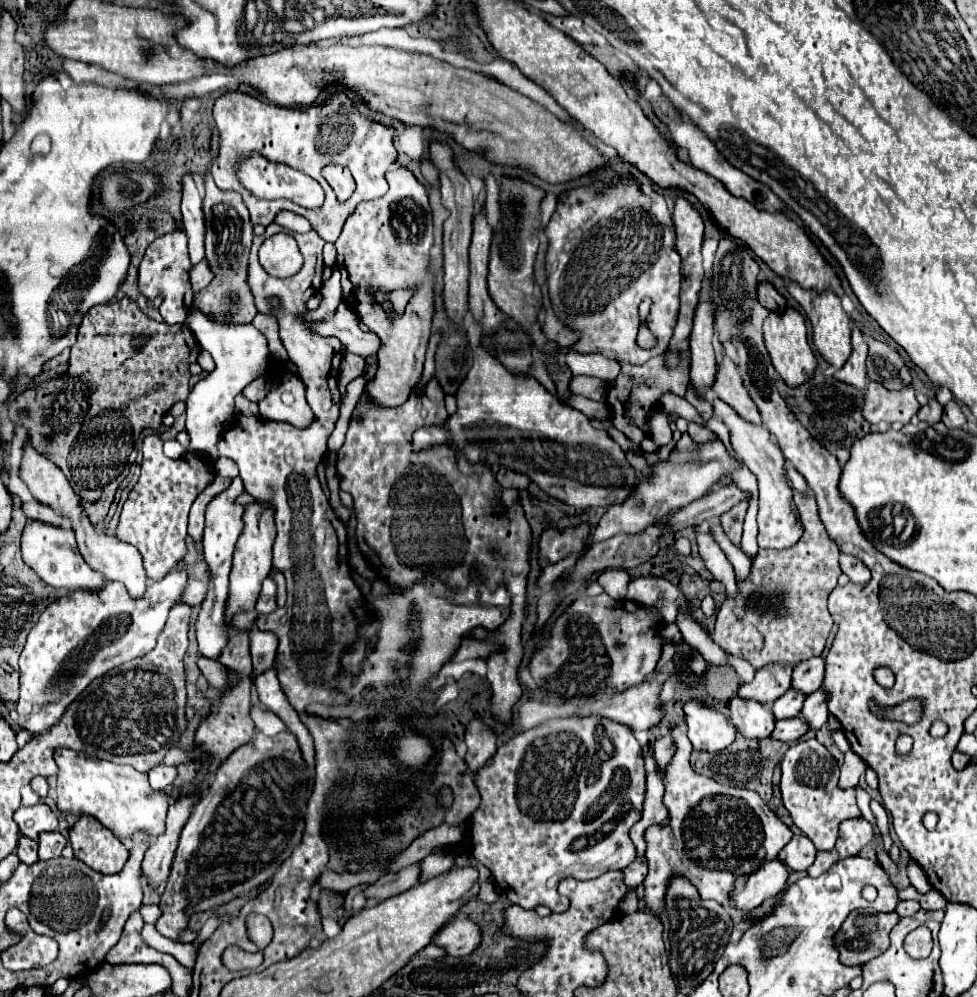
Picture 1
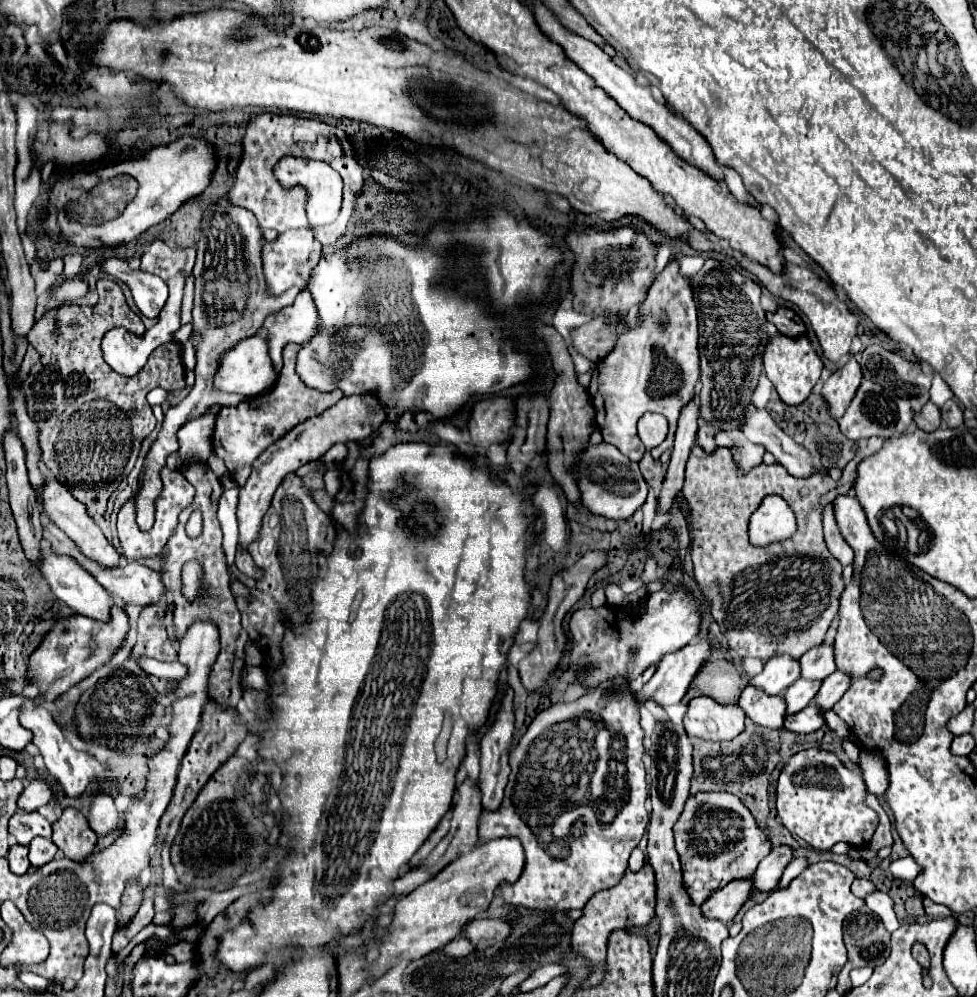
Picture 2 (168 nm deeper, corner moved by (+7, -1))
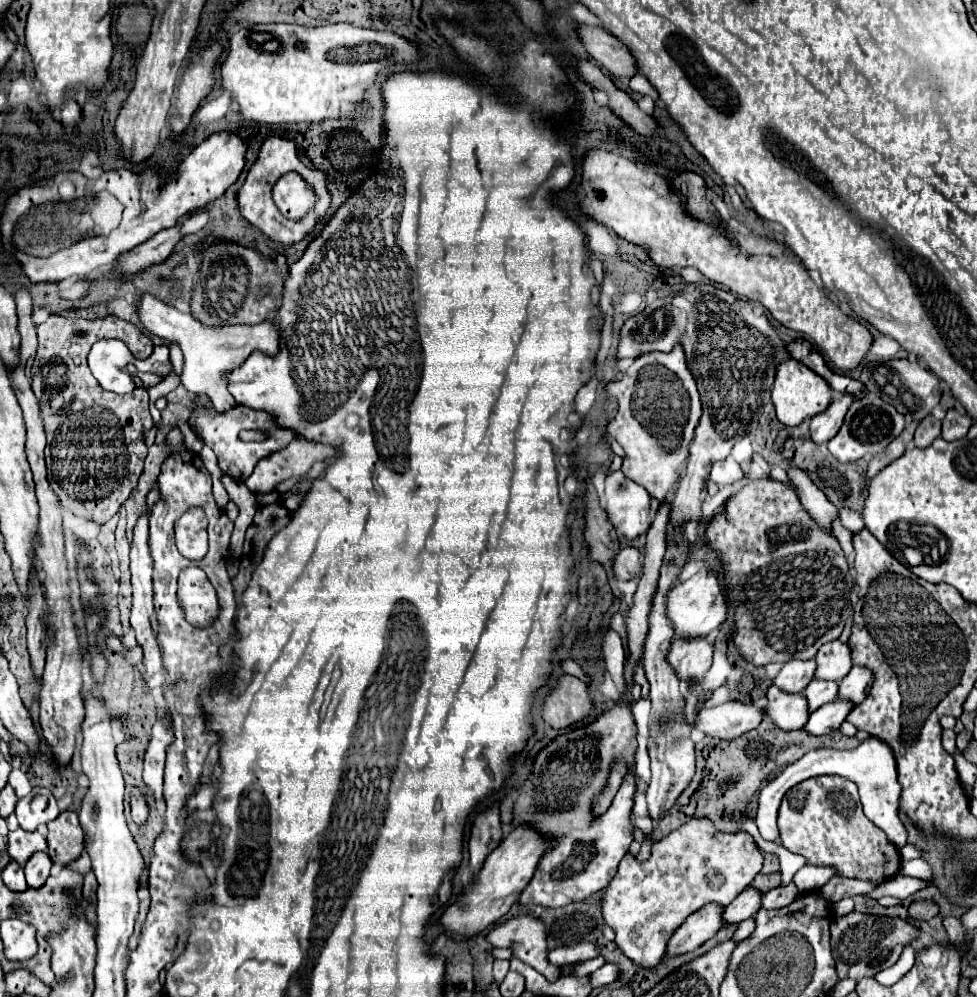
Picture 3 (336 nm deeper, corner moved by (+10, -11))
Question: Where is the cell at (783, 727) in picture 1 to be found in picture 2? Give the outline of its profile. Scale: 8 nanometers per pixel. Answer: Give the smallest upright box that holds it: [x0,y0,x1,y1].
[783,705,823,733]

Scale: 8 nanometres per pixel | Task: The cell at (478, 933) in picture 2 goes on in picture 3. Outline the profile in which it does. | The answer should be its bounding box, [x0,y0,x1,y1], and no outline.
[488,915,560,981]

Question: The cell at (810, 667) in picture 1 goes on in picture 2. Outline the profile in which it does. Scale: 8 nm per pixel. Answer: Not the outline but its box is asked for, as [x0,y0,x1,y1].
[801,645,835,681]

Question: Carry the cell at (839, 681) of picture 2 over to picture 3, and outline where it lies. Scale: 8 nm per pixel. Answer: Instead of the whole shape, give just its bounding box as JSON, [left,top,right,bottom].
[840,665,874,703]

